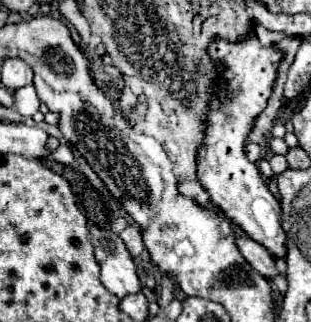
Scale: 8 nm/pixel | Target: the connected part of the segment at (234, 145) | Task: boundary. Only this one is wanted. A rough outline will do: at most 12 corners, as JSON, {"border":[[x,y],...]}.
{"border":[[207,45],[211,87],[197,179],[233,223],[285,257],[281,207],[245,155],[283,59]]}

